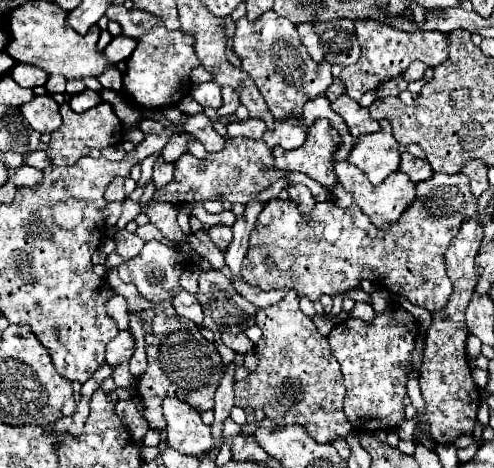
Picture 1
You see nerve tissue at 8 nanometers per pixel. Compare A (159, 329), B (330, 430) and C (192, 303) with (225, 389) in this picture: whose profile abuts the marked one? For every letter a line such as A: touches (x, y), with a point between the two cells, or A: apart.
A: touches (216, 388)
B: touches (233, 393)
C: apart

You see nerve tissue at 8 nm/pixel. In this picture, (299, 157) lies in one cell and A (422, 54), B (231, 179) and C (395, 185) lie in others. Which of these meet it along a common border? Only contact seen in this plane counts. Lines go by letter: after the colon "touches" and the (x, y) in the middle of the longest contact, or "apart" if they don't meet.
A: apart
B: touches (297, 171)
C: touches (335, 173)

